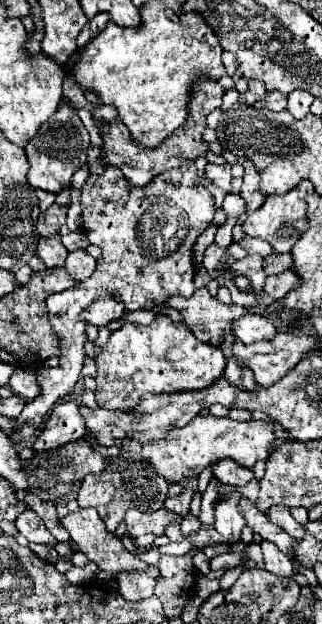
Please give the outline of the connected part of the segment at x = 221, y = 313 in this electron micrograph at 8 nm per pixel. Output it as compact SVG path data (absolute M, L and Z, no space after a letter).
M205 287L197 289L189 299L169 297L167 305L177 309L185 317L185 325L195 333L199 341L219 347L227 357L227 361L233 361L231 321L241 317L233 309L243 309L243 307L219 303L215 297L209 295Z

